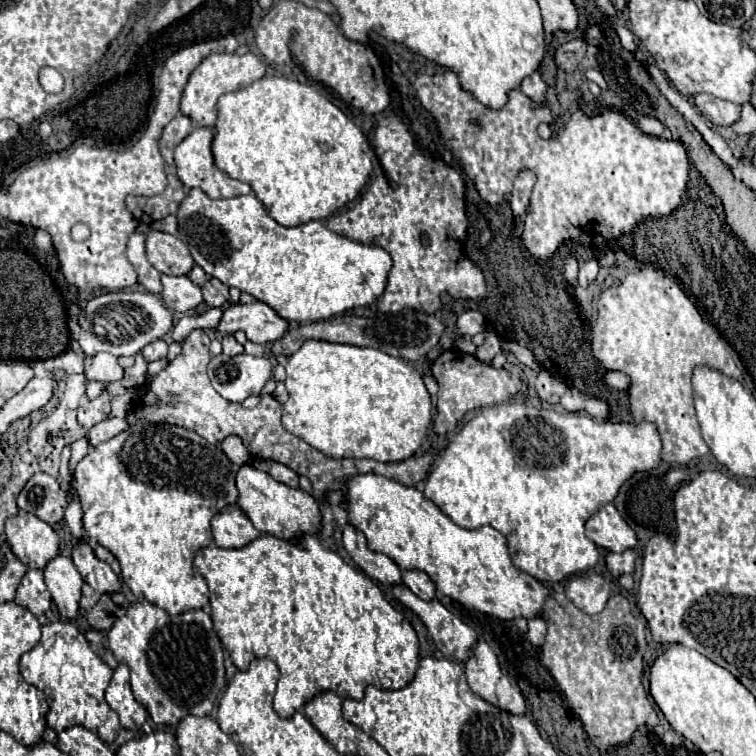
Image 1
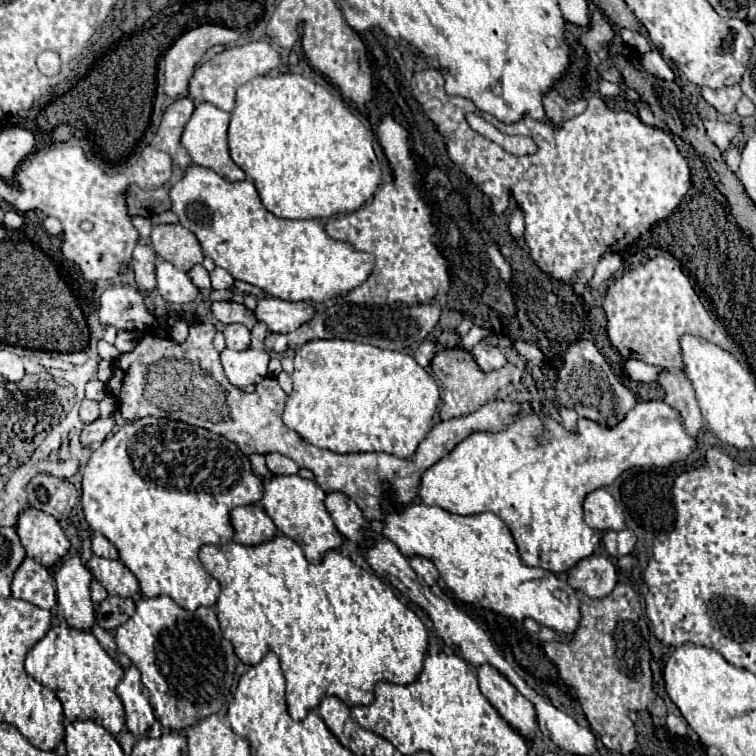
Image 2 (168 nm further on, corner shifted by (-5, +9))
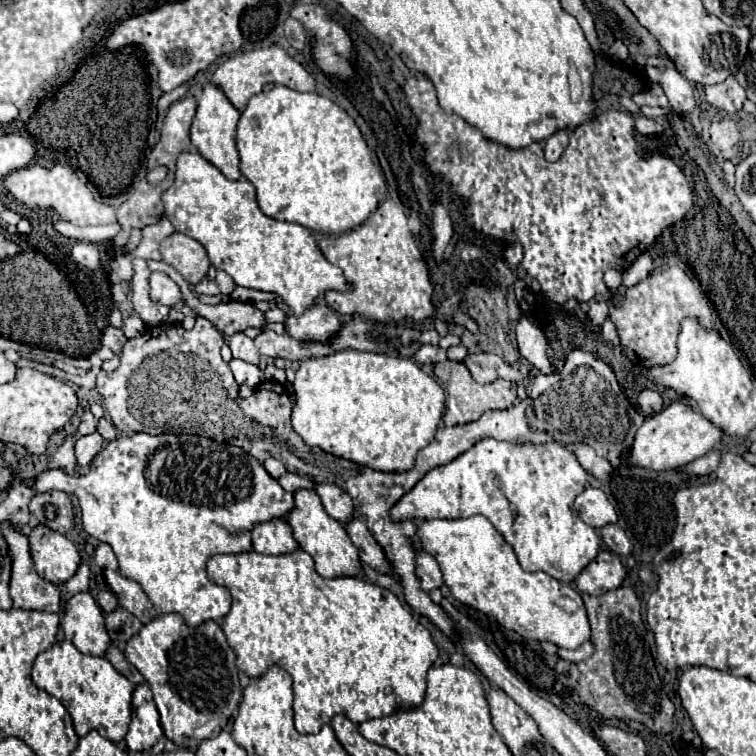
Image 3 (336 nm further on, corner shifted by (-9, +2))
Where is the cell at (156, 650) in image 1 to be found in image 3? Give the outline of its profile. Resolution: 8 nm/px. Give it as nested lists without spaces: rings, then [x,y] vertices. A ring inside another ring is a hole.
[[[160,614],[156,620],[142,626],[142,630],[126,642],[124,654],[126,654],[128,662],[134,664],[136,670],[150,684],[150,688],[154,692],[154,702],[162,716],[164,736],[168,740],[172,740],[178,748],[194,750],[202,742],[202,738],[196,736],[196,730],[206,724],[218,724],[218,728],[214,732],[220,732],[228,724],[230,716],[234,714],[234,710],[238,708],[238,704],[242,700],[238,668],[234,664],[236,656],[230,650],[230,662],[228,662],[228,642],[226,642],[222,628],[216,622],[204,622],[198,628],[190,628],[184,624],[180,614]]]

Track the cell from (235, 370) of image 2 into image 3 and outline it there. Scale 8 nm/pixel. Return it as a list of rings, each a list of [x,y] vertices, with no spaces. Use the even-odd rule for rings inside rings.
[[[230,360],[230,370],[232,370],[238,384],[246,384],[250,388],[254,388],[256,384],[260,384],[264,380],[262,370],[254,364],[244,362],[244,360]]]

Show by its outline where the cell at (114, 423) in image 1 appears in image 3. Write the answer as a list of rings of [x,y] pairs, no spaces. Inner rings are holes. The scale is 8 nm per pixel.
[[[98,432],[88,434],[88,436],[80,436],[76,440],[76,460],[80,466],[86,466],[92,462],[92,458],[102,450],[102,436]]]

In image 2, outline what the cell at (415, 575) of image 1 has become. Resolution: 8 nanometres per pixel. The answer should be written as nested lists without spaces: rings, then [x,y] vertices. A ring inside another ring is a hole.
[[[410,557],[408,563],[416,571],[420,583],[430,587],[430,585],[434,585],[438,581],[438,571],[436,571],[436,567],[434,567],[434,563],[430,559],[426,559],[426,557]]]

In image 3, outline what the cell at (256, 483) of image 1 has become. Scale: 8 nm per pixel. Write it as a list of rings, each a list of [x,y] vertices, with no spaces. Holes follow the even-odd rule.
[[[314,490],[294,492],[294,510],[286,516],[286,522],[292,526],[294,538],[300,544],[300,548],[314,558],[316,572],[322,578],[340,578],[340,574],[352,574],[352,578],[364,578],[356,546],[348,538],[344,526],[326,514]]]

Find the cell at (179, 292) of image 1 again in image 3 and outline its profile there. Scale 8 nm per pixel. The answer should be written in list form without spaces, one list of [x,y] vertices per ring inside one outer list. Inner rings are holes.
[[[164,272],[150,274],[150,298],[152,298],[152,302],[160,302],[170,308],[176,306],[178,302],[182,302],[180,288]]]

